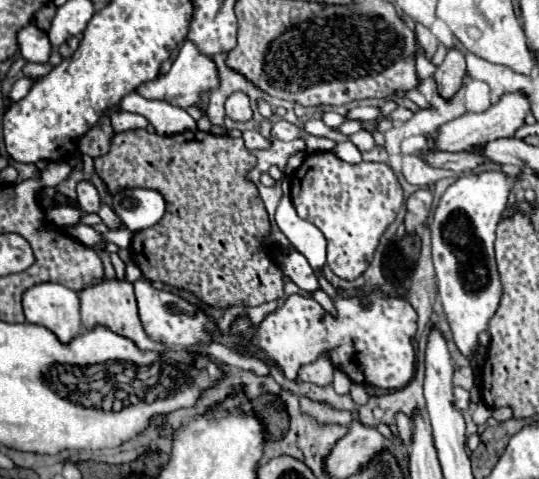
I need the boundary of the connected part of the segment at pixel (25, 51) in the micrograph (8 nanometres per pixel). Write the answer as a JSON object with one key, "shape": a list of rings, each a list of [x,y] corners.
{"shape":[[[27,24],[17,32],[19,54],[27,62],[47,62],[51,54],[51,42],[43,30],[35,24]]]}

